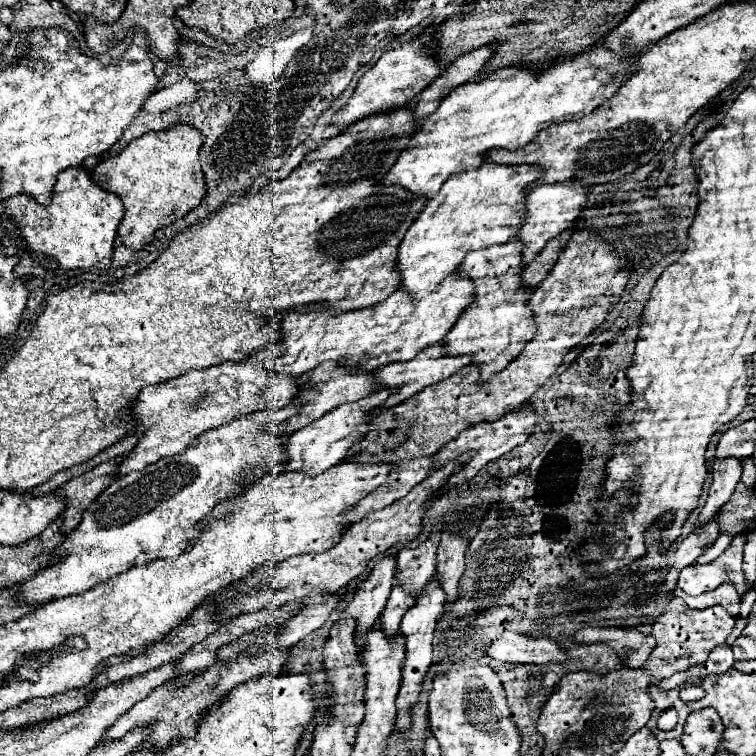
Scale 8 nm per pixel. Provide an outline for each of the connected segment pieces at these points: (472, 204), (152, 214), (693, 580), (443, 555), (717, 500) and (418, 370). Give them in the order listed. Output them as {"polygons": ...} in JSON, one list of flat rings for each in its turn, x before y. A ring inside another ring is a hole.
{"polygons":[[[484,162,480,168,468,168,448,178,440,192,426,202,426,208,400,244,398,270,404,274,400,288,412,296,426,296,460,268,468,252,514,240,524,224,526,188,540,176,540,166]],[[180,124,164,132,148,132,136,138,134,142,130,142,118,156,102,160,98,162,98,166,94,166,92,180,102,190,116,194,124,204,124,220,120,222,120,228,118,228,118,238,124,246,128,246,130,250,142,250,146,244,154,240,154,234,158,228,184,218,192,208,196,208,202,202,206,194,206,182,200,168,200,156,198,156,200,146,202,146,202,138,198,130,192,126]],[[745,534,735,535,732,543,724,554,720,554,714,562,702,566,702,564,692,564,686,566,680,572,678,586,686,594,702,594,706,590,718,588,722,582,732,580,740,594,748,592,748,586,744,582,744,572,742,572,743,550,746,543]],[[444,534,438,546,438,564,436,564,436,580,446,594,446,604,458,600,458,580,464,574,464,552,468,542,460,542,460,538,452,538,452,534]],[[732,456,730,458,718,458,714,462,712,486,710,486,706,506,700,512,698,526,708,522,708,518,712,518,724,506,724,502,730,500,736,484,740,482,740,476,742,476,742,464,738,458,732,458]],[[440,340,436,344,426,346,422,352,416,354,416,358,412,358,408,362,392,362,392,364,386,364,384,368,380,368,376,372,376,382,380,382,380,386,384,386,384,388,394,388,396,386,398,392,388,398,388,402,382,406,382,410,392,408,396,404,402,404,404,400,408,400,410,396,418,394,420,390,424,390,430,384,436,384,436,382,440,382,444,378,450,378,452,374,456,374,460,368,468,366,470,362,472,362,470,356,448,356,446,350,444,350,444,342]]]}

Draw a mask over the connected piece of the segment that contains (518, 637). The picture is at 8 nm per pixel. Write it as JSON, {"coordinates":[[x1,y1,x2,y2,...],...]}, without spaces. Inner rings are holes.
{"coordinates":[[506,632,492,646,484,648,490,658,504,662,524,662,524,664,550,664,564,662,566,652,558,648,556,642,548,638,532,638,526,634]]}

